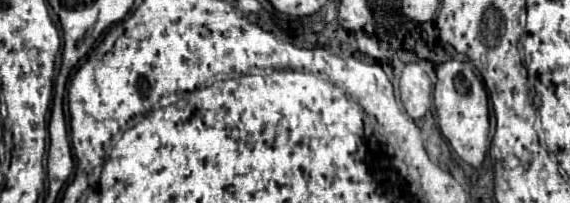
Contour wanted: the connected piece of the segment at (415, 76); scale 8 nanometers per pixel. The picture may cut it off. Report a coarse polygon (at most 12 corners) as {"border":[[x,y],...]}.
{"border":[[417,63],[405,65],[399,93],[421,119],[433,103],[433,83]]}

